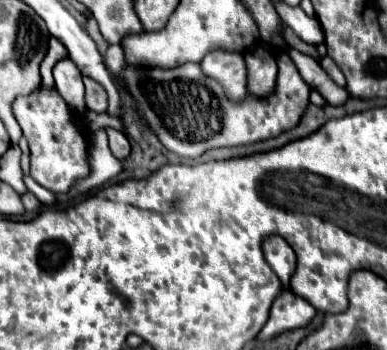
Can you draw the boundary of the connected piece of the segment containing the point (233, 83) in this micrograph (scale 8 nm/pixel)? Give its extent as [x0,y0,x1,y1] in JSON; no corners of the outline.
[201,50,247,102]

